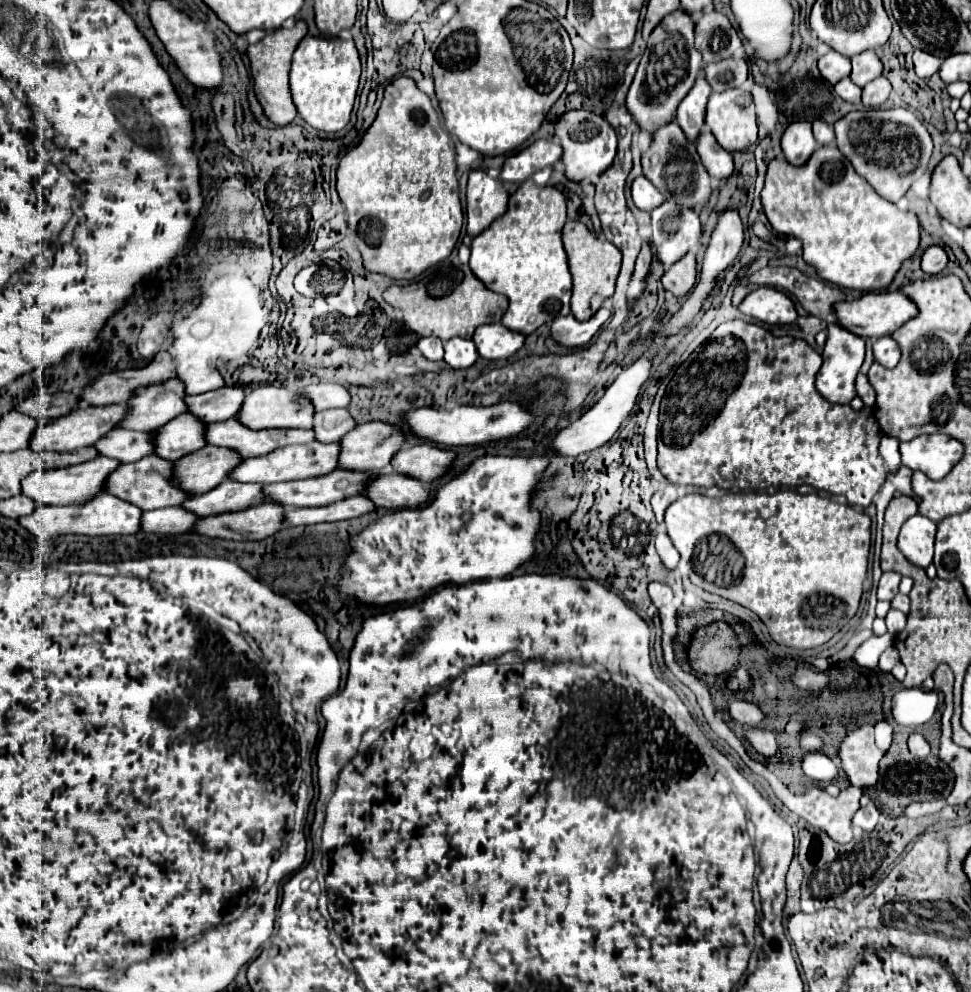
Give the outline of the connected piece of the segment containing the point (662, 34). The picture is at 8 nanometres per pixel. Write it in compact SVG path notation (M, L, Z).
M679 8L669 14L669 18L663 18L661 26L653 30L627 94L627 112L637 122L639 130L653 134L657 126L665 126L669 118L675 118L675 110L681 98L693 88L697 74L701 74L701 54L693 48L693 22Z

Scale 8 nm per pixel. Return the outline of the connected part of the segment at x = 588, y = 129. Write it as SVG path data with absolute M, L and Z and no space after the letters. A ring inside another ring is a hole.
M569 110L557 120L555 134L559 136L561 146L563 146L561 160L565 164L565 176L569 180L581 182L583 178L601 174L603 170L607 170L607 166L611 166L611 162L615 158L615 150L617 150L617 136L613 136L613 134L611 136L593 136L593 134L601 132L601 128L603 128L603 132L615 132L601 114L595 114L591 110Z

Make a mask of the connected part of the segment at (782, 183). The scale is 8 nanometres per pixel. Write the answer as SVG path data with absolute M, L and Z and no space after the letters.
M835 144L821 146L813 152L805 166L791 166L783 156L769 162L765 188L761 192L763 210L779 234L795 236L803 242L803 260L813 266L821 280L841 288L875 292L887 288L903 262L919 248L919 220L911 212L899 210L895 204L883 200L871 186L861 178Z

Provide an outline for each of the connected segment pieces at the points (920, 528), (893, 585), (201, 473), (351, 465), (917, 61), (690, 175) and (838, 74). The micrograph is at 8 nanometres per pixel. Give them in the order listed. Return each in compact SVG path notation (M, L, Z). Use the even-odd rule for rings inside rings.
M915 514L903 524L899 532L897 548L909 562L913 562L915 566L927 568L933 562L935 532L937 532L937 526L929 518Z
M883 572L881 580L879 580L879 586L877 586L877 598L879 600L893 600L895 594L899 592L899 580L901 580L901 574L897 572Z
M205 446L177 460L175 472L183 490L203 494L225 482L237 464L241 464L241 454L237 454L237 450Z
M373 420L359 424L355 430L345 434L339 444L341 468L379 472L381 468L389 466L393 454L407 444L407 434L399 424Z
M915 50L913 52L913 64L915 64L915 74L919 76L919 78L929 78L929 76L933 76L937 70L939 70L939 66L941 66L941 60L937 58L937 56L933 56L933 54L929 54L929 52L921 52L921 50ZM919 72L927 72L927 74L919 74Z
M669 124L669 126L657 130L657 134L651 140L651 146L647 148L647 152L643 152L641 162L643 162L645 178L649 178L653 182L653 186L657 186L657 190L667 196L667 200L675 202L677 194L681 194L683 200L679 200L677 204L695 206L697 210L701 210L709 202L711 178L699 160L695 144L687 142L683 130L677 124Z
M831 50L827 52L825 56L819 58L819 72L821 72L821 78L829 84L837 84L839 80L843 80L845 76L849 76L849 70L851 70L851 62L849 58L845 58L843 54Z

